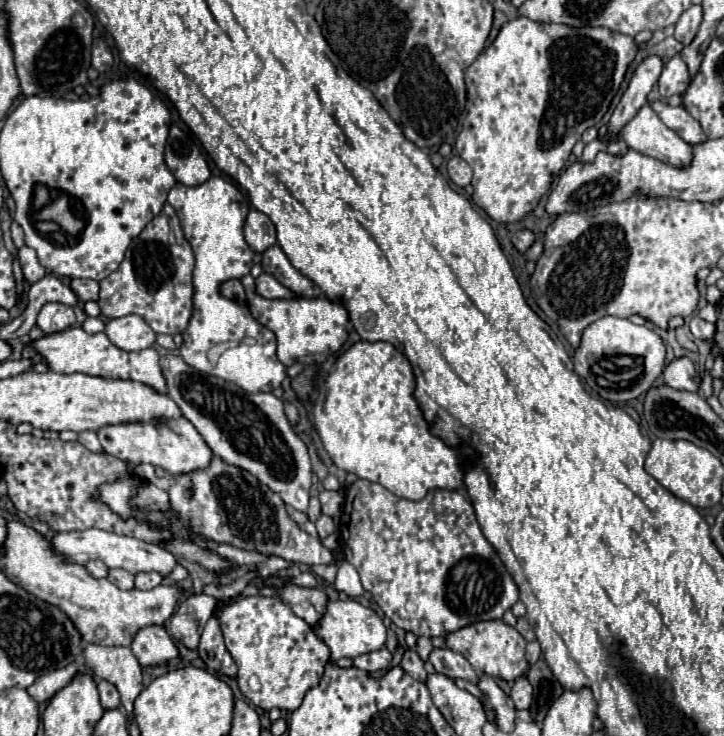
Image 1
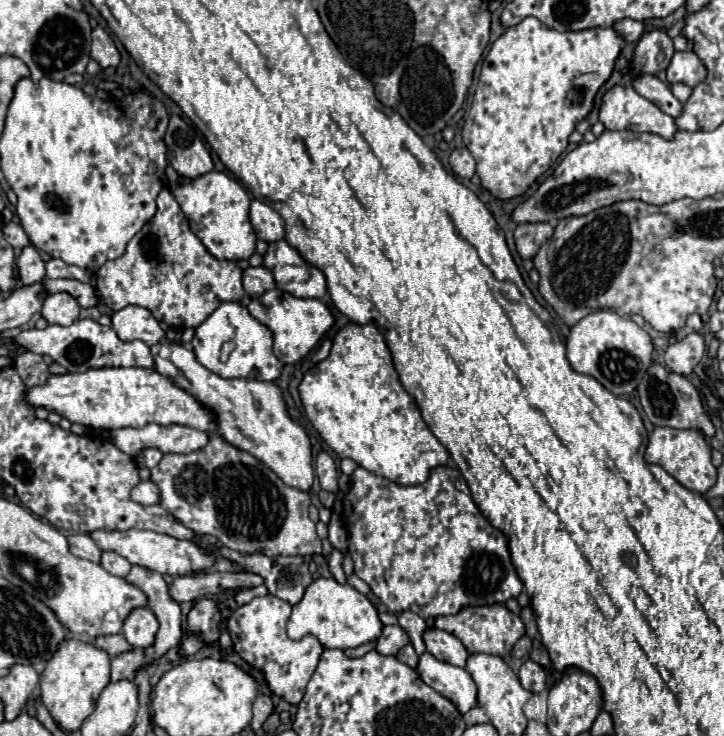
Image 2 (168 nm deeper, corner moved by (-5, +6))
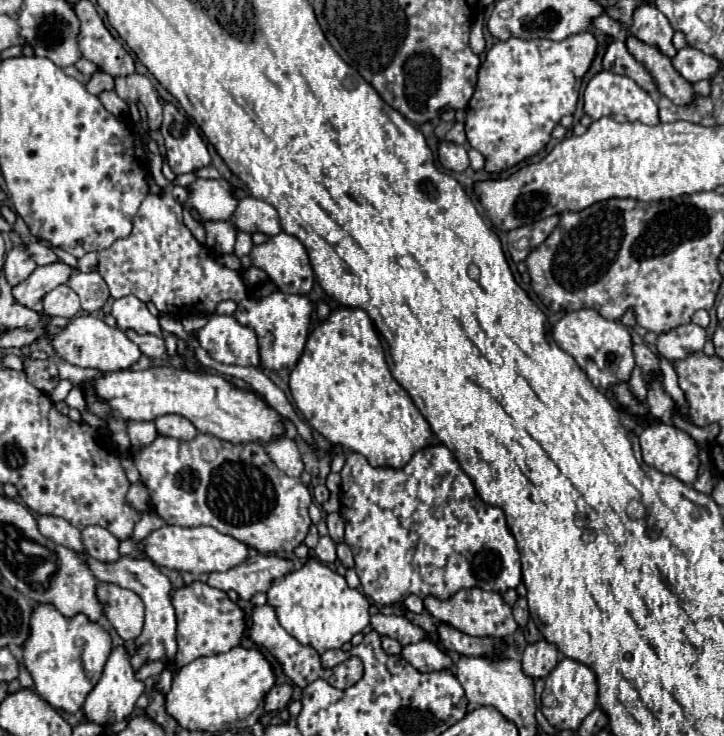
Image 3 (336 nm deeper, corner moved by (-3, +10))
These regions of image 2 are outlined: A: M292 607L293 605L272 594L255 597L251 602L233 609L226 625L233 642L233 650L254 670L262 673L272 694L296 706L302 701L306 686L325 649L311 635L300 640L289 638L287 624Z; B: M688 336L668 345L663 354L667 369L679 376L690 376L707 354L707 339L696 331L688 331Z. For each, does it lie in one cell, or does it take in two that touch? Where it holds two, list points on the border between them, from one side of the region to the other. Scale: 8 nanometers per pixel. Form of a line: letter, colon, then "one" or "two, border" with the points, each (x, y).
A: one
B: one

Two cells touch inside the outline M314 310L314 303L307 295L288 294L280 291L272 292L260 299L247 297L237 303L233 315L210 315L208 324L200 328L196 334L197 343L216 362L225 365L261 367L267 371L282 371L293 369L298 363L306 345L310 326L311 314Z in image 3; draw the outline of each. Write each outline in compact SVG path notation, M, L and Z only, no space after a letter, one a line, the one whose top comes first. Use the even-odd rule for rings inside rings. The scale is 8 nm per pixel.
M272 292L260 299L247 297L237 303L233 316L242 326L250 328L258 340L259 367L267 371L293 369L298 363L306 345L314 303L307 295Z
M210 315L207 323L198 330L196 339L213 360L225 365L259 367L258 340L255 332L238 323L233 315Z

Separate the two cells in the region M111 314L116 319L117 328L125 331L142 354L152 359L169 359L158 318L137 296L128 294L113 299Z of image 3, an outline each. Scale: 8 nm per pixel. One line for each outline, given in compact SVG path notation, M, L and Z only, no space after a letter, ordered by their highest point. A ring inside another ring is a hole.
M133 294L113 299L111 314L116 319L117 328L122 331L132 329L139 334L163 336L158 318Z
M128 329L125 330L126 336L140 348L142 354L149 356L152 359L169 359L166 354L166 347L163 336L156 336L155 334L139 334L138 332Z

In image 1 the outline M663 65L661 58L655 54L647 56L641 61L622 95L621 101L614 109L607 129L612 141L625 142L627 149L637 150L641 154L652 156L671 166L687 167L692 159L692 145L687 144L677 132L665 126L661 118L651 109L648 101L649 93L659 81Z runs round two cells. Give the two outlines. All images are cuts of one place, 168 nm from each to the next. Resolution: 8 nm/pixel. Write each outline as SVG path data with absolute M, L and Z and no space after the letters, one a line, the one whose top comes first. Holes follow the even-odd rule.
M653 54L653 56L647 56L637 66L631 82L620 99L621 101L610 117L607 125L609 134L620 130L645 103L649 102L648 95L654 85L658 83L663 65L661 58Z
M649 102L620 130L609 135L612 141L625 142L627 149L637 150L671 166L687 167L692 159L692 145L663 124Z

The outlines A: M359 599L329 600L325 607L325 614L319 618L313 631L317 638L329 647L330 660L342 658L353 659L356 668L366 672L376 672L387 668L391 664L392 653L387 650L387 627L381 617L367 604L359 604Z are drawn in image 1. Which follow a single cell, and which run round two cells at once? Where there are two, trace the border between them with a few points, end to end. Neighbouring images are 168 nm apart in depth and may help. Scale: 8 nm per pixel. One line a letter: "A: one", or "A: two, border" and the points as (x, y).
A: two, border (384, 647), (359, 654), (353, 659)

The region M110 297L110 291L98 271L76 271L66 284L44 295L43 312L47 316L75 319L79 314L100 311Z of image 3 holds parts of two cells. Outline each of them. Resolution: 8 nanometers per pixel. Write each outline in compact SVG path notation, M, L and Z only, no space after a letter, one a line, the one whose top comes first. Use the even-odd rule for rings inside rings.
M76 271L66 282L78 294L84 313L100 311L110 297L110 291L98 271L89 273Z
M66 284L57 286L57 288L44 295L42 304L44 304L43 312L47 316L59 316L71 320L82 314L78 294Z

